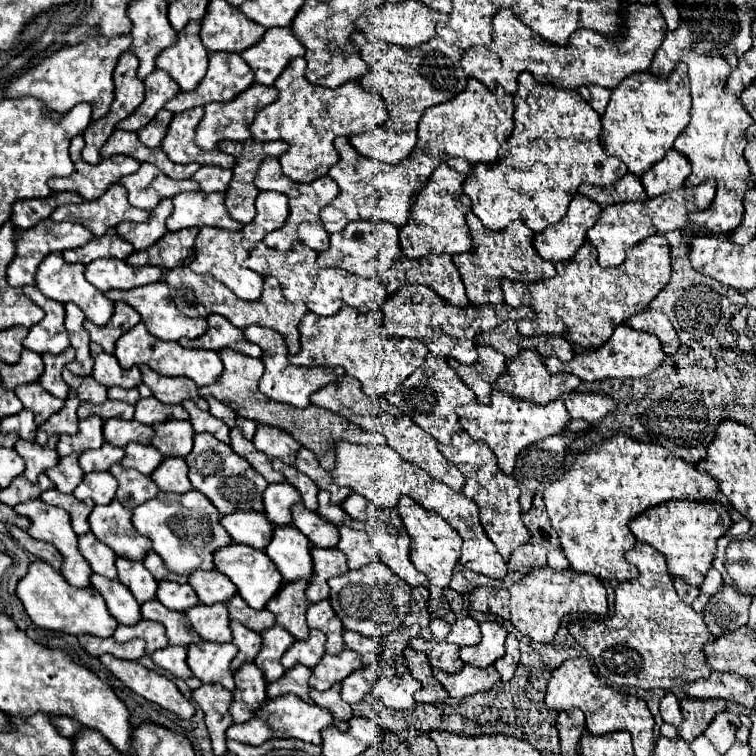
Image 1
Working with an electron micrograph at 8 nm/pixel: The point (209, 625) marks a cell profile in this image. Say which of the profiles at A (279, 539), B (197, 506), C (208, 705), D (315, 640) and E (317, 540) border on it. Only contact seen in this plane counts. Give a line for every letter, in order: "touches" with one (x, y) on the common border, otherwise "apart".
A: apart
B: apart
C: apart
D: apart
E: apart

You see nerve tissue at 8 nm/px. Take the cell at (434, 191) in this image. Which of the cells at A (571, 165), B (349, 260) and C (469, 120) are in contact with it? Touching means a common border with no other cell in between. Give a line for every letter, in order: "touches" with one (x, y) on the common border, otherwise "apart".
A: touches (466, 194)
B: touches (420, 256)
C: touches (419, 192)

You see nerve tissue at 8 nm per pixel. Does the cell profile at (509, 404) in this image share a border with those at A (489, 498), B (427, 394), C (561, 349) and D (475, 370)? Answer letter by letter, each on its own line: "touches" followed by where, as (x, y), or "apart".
A: touches (489, 448)
B: touches (457, 413)
C: apart
D: touches (490, 400)

